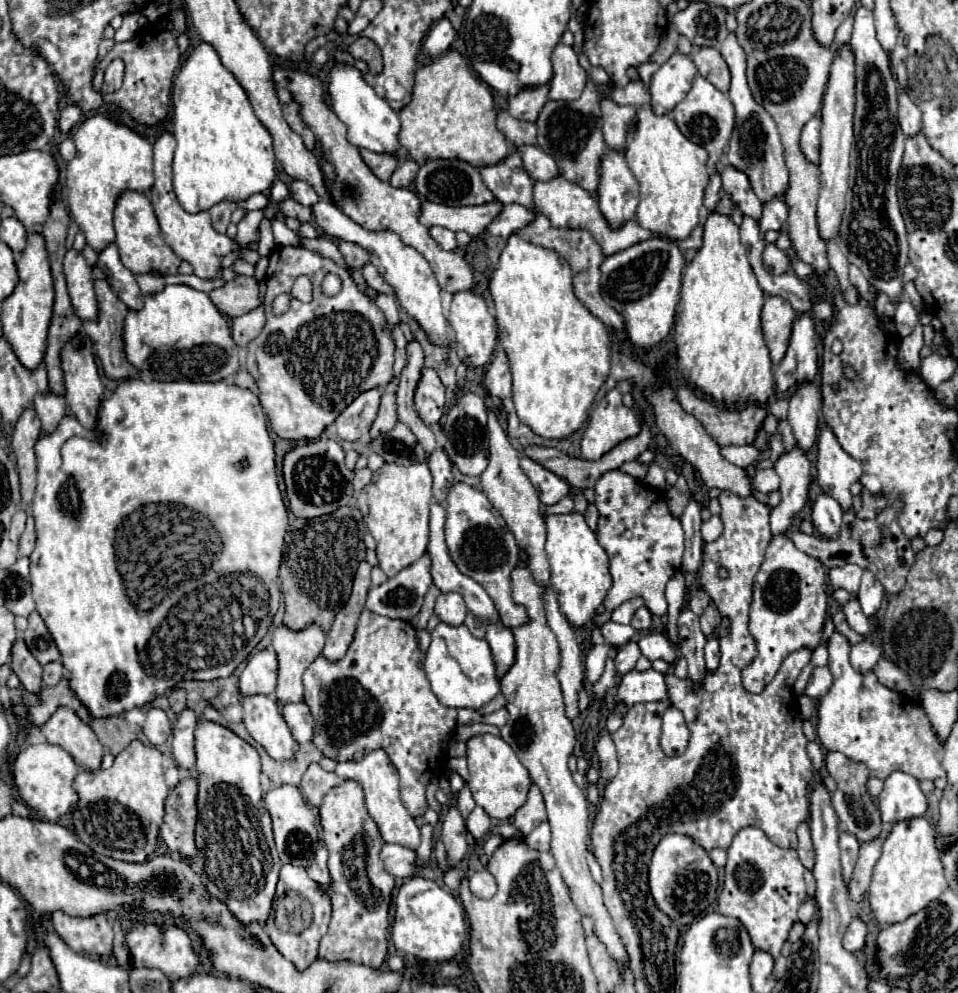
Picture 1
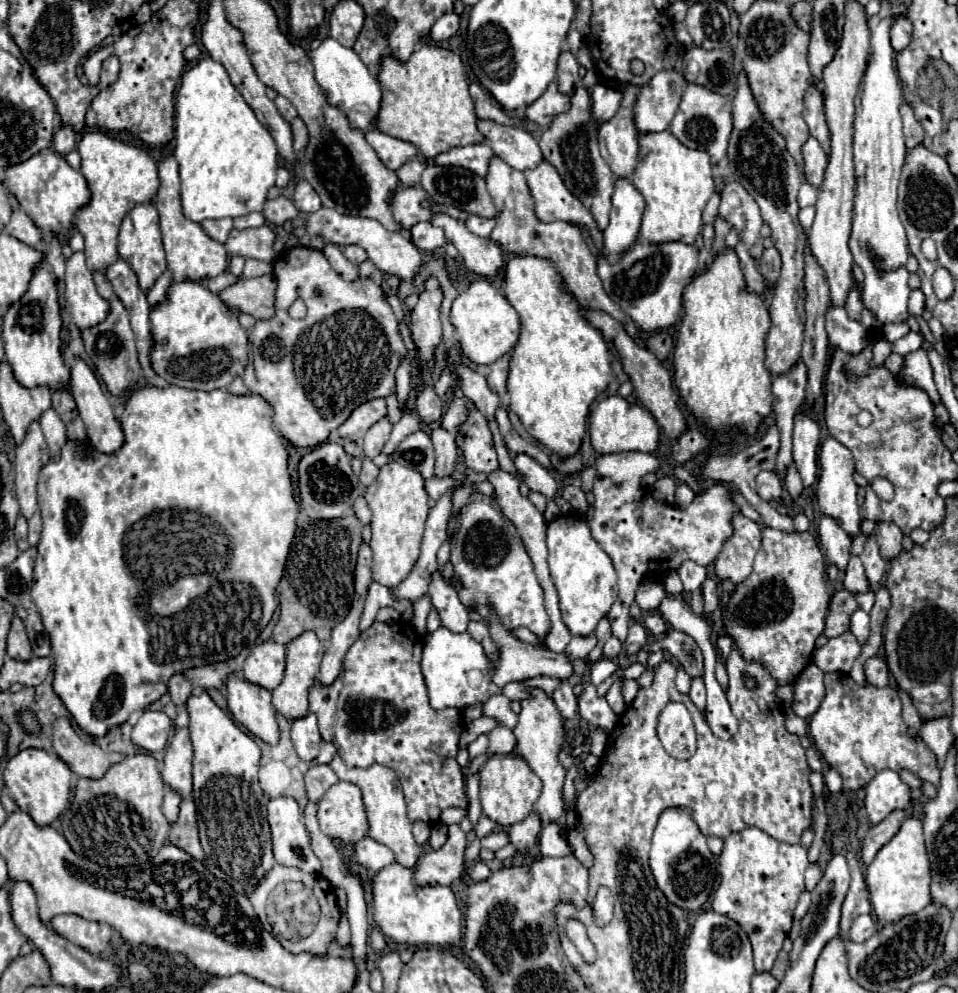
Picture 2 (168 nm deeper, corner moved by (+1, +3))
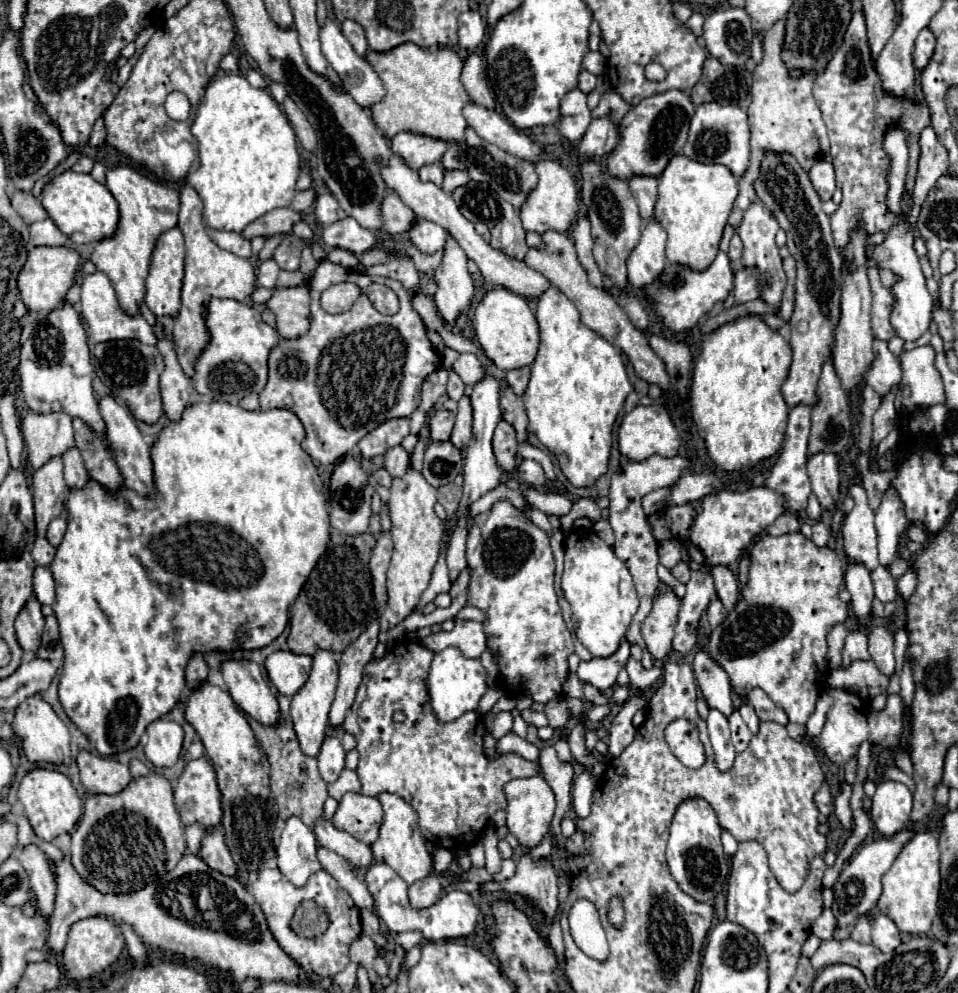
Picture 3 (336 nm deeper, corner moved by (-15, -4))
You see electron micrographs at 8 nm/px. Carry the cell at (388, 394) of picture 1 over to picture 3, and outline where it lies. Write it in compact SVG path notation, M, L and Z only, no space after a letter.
M394 446L384 454L384 468L390 476L402 476L410 468L410 456L402 446Z

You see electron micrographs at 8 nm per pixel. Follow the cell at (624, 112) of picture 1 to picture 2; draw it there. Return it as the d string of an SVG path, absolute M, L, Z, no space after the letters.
M626 85L622 89L624 99L616 117L600 125L598 131L600 153L616 177L632 177L638 161L638 135L632 123L632 105L636 95L638 87Z

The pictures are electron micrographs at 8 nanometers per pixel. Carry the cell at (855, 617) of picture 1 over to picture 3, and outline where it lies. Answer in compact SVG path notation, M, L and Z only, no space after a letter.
M874 626L868 632L868 652L874 664L886 676L894 672L894 636L884 626Z

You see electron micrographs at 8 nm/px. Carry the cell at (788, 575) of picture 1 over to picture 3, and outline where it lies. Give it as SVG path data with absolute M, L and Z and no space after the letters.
M802 532L760 536L760 540L750 550L750 574L748 584L742 586L742 600L736 604L734 616L728 614L728 618L712 630L706 646L708 654L726 670L734 690L740 696L746 696L750 688L758 686L776 706L788 714L790 722L806 724L808 716L814 712L816 696L826 688L830 672L826 660L826 636L832 626L842 624L848 616L848 604L838 598L842 582L842 564L828 546L818 548Z

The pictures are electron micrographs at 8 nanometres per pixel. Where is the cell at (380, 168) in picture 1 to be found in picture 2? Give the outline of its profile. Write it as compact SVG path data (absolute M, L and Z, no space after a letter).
M374 129L366 133L366 141L374 147L374 151L382 159L382 163L388 169L394 169L394 171L400 165L404 165L408 159L412 159L414 155L418 155L418 149L412 143L396 139L396 137L390 137L390 135L374 131Z

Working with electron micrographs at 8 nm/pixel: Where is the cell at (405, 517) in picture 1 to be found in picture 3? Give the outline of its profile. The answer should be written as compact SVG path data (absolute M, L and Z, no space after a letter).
M412 468L400 478L394 478L392 482L392 498L388 502L390 520L392 520L392 540L394 540L394 554L388 568L388 604L380 618L380 630L386 632L400 624L406 616L412 614L412 610L420 602L420 594L426 590L434 564L440 554L440 542L444 536L444 522L436 516L434 504L436 504L436 488L430 486L424 476Z

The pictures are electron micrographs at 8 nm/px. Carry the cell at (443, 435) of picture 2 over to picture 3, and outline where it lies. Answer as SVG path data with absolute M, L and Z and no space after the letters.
M462 396L458 400L458 412L456 412L456 424L450 436L450 442L458 448L464 450L472 438L472 406L468 396Z

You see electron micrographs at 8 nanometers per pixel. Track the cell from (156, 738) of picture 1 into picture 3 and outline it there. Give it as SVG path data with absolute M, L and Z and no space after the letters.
M160 718L146 728L146 758L154 766L174 766L182 750L184 730L170 718Z

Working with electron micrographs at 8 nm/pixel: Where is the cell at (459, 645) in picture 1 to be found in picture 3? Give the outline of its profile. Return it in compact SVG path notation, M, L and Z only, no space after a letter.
M446 648L438 654L434 654L430 672L428 672L428 694L432 700L432 708L436 716L444 722L452 722L460 718L468 710L476 710L482 696L488 692L488 674L482 666L480 658L466 658L460 648Z

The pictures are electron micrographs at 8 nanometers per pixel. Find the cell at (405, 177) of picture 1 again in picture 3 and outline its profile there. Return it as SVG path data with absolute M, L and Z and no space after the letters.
M428 164L428 166L422 166L418 170L418 176L422 182L434 182L436 186L442 186L442 178L444 178L444 166L442 164Z

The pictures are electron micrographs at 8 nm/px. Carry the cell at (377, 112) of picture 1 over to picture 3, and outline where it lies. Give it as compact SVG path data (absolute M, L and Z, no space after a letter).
M328 20L326 26L320 30L320 42L322 42L322 54L326 56L328 64L330 64L332 70L340 76L342 86L348 88L348 92L352 94L352 98L354 98L362 108L372 108L374 104L378 104L378 102L386 96L386 90L384 90L384 86L382 86L380 76L376 74L376 70L370 66L370 62L366 60L366 56L356 54L356 50L352 48L352 44L344 38L344 34L340 32L340 28L338 28L332 20Z

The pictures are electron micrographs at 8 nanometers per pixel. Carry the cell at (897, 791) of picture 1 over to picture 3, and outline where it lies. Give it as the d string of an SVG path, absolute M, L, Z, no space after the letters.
M884 780L874 798L870 808L870 818L880 834L892 836L908 826L912 810L912 792L902 782Z

